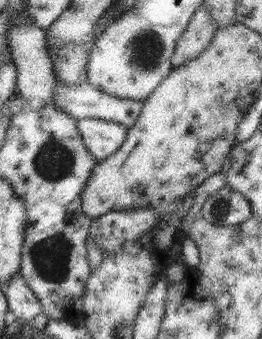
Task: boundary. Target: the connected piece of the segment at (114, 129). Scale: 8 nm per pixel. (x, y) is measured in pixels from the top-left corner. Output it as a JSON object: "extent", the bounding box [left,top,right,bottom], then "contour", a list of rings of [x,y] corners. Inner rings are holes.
{"extent":[78,119,127,161],"contour":[[[78,119],[78,132],[97,161],[113,155],[126,141],[127,127],[104,119]]]}

